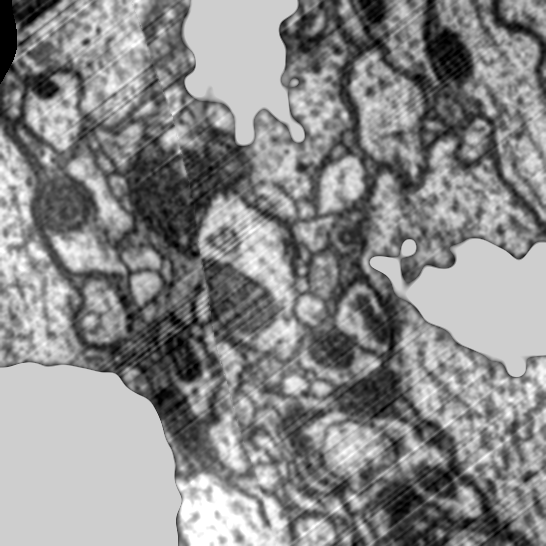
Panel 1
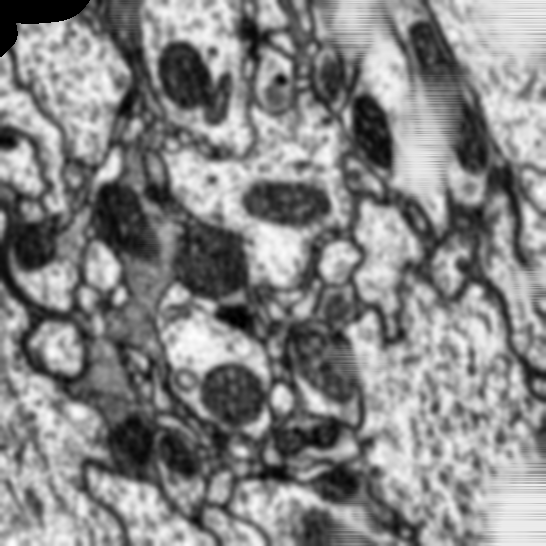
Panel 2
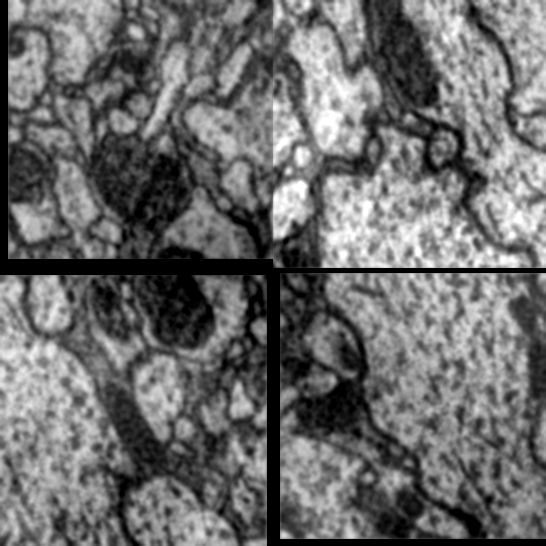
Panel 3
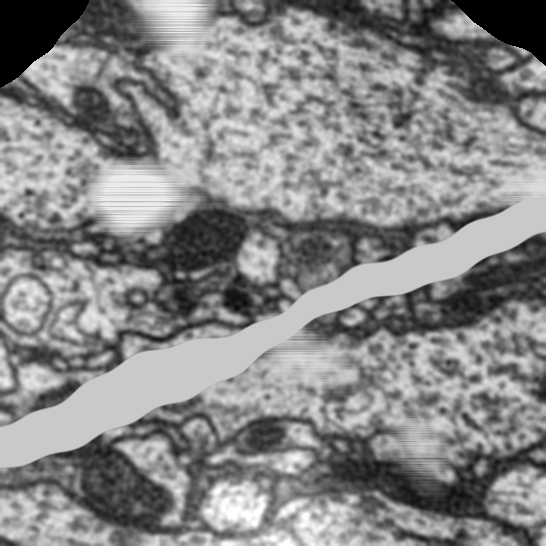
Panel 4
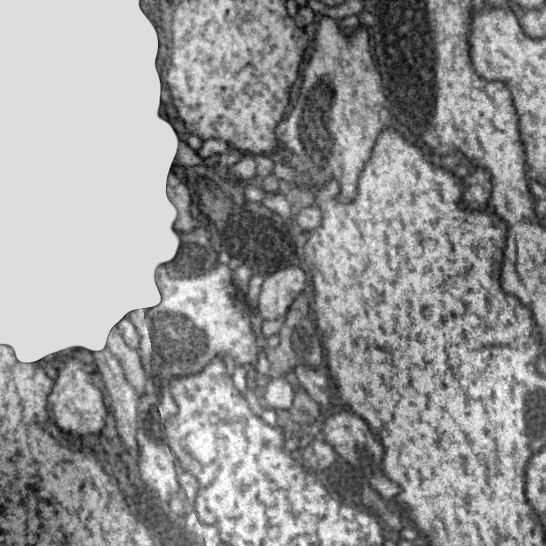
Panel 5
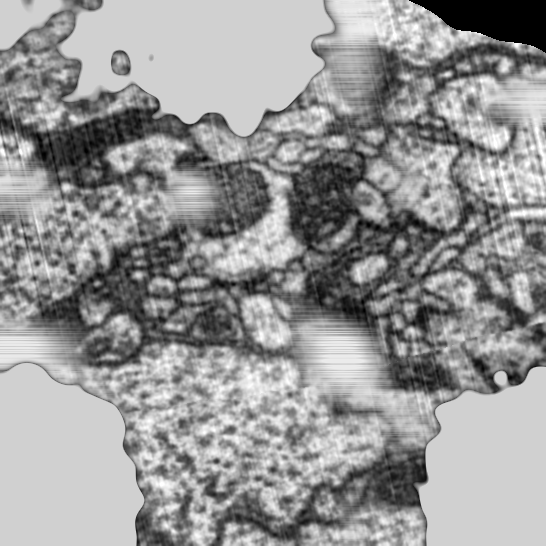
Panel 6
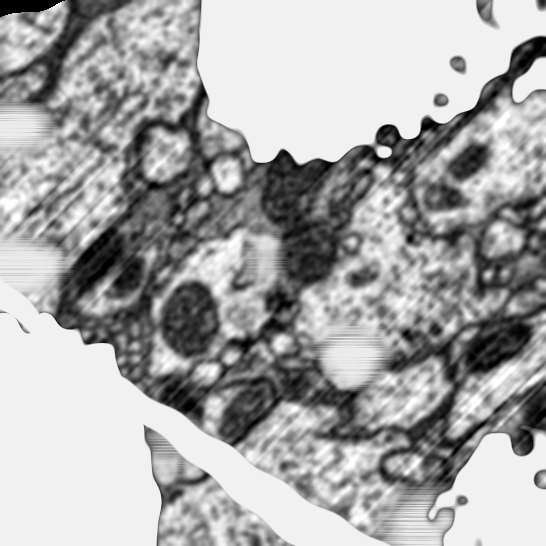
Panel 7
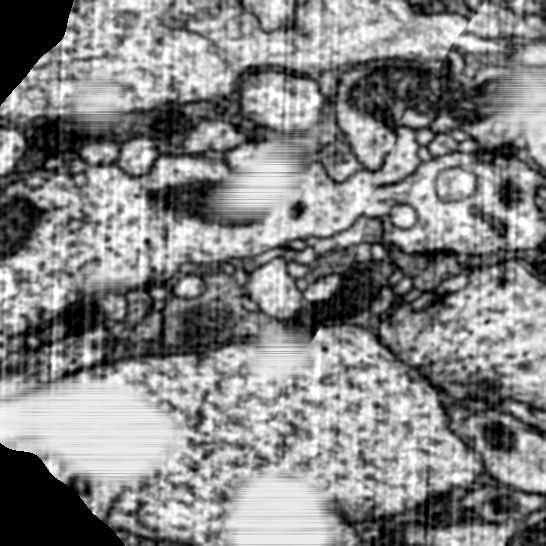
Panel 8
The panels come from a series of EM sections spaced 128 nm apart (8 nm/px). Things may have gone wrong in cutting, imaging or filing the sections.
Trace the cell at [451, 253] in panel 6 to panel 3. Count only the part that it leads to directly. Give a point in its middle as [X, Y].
[136, 31]

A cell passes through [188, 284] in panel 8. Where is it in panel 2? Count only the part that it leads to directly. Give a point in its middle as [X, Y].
[283, 400]

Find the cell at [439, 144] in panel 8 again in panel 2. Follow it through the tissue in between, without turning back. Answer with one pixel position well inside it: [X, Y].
[290, 189]

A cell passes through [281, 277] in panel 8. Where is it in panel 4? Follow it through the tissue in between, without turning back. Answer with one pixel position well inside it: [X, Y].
[259, 258]

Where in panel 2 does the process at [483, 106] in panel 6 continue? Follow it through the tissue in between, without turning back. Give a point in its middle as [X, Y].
[12, 159]

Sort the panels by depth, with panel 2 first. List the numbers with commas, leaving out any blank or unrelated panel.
2, 7, 1, 3, 6, 5, 4, 8

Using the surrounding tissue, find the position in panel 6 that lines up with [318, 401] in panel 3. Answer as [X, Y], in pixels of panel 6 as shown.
[81, 299]

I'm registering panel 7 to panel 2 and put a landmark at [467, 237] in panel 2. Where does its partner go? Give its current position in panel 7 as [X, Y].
[430, 473]

